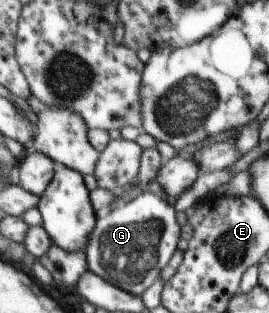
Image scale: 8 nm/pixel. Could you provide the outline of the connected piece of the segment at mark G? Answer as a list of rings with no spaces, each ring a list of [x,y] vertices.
[[[148,188],[142,189],[132,201],[96,215],[95,230],[83,251],[87,269],[106,283],[140,296],[158,279],[160,269],[176,251],[178,235],[180,227],[174,219],[174,209],[164,199],[148,193]]]

